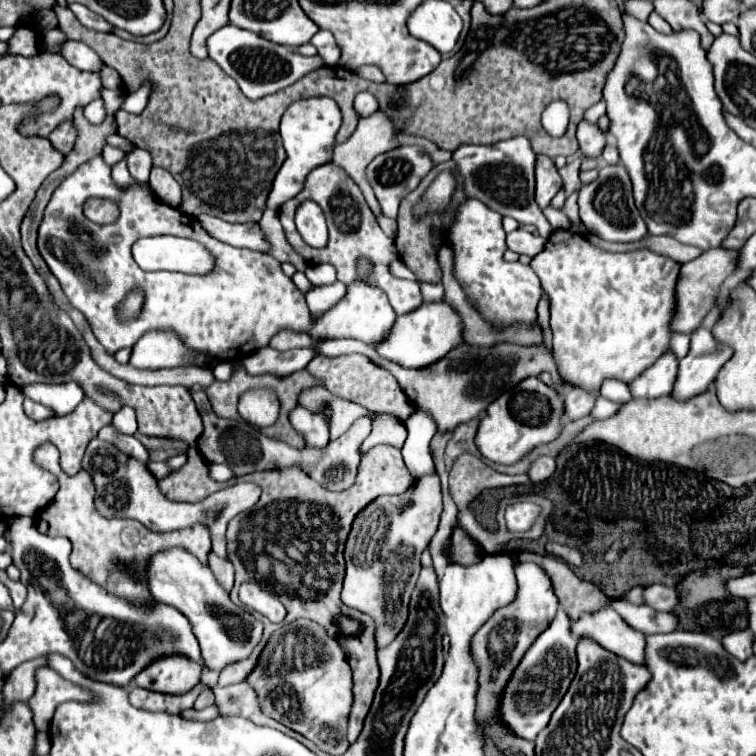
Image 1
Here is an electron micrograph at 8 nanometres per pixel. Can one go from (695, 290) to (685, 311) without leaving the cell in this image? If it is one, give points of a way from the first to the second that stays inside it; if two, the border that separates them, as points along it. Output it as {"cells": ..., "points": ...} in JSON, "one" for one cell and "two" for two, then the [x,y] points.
{"cells":"one","points":[[683,308]]}

